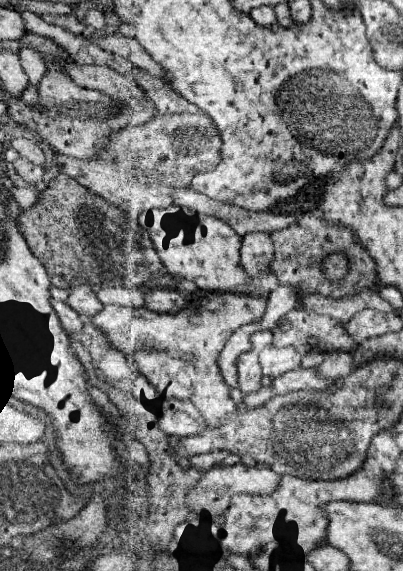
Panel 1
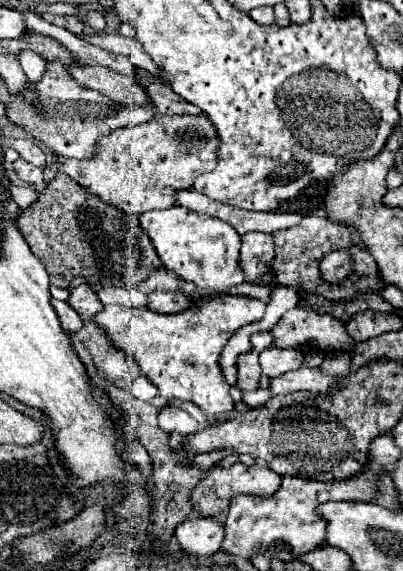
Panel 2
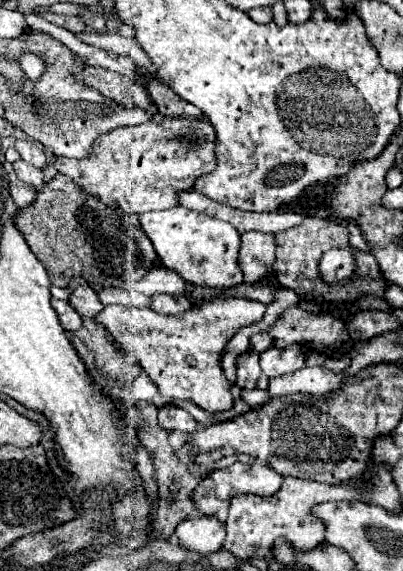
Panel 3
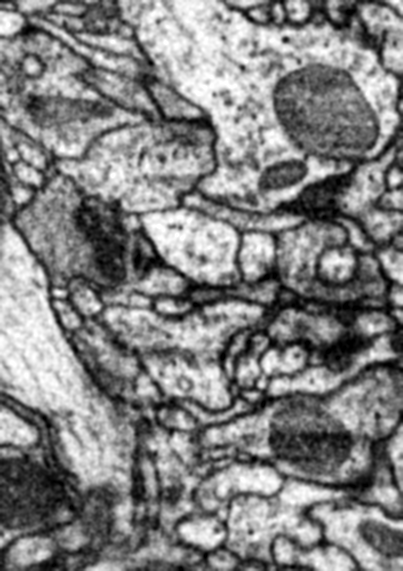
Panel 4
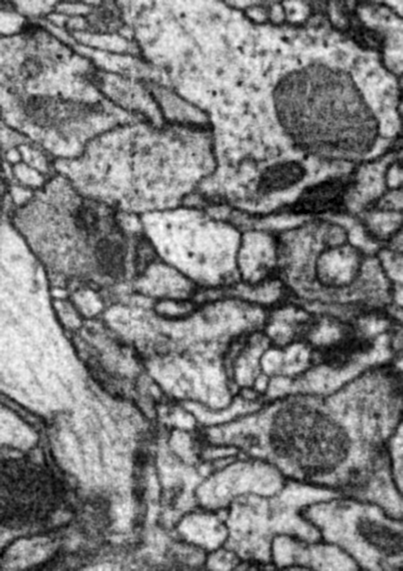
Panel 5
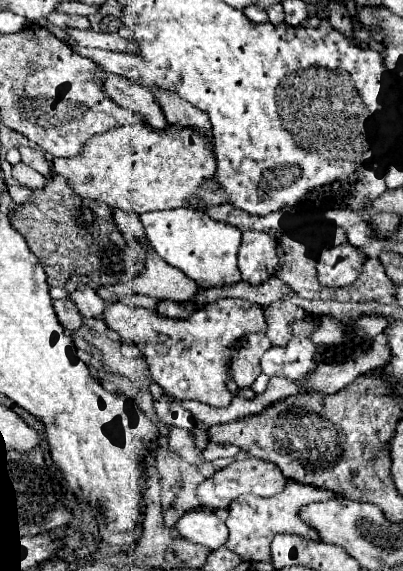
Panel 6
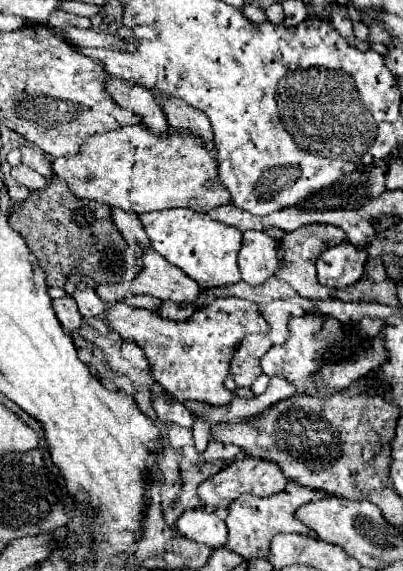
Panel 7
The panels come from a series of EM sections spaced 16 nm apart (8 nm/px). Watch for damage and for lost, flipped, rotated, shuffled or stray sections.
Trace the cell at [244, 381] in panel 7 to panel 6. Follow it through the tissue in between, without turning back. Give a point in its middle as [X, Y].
[246, 366]

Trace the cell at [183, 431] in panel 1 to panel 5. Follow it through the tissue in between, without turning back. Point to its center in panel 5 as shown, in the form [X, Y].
[170, 414]

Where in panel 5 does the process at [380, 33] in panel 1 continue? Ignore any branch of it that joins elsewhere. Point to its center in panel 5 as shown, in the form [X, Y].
[401, 42]

